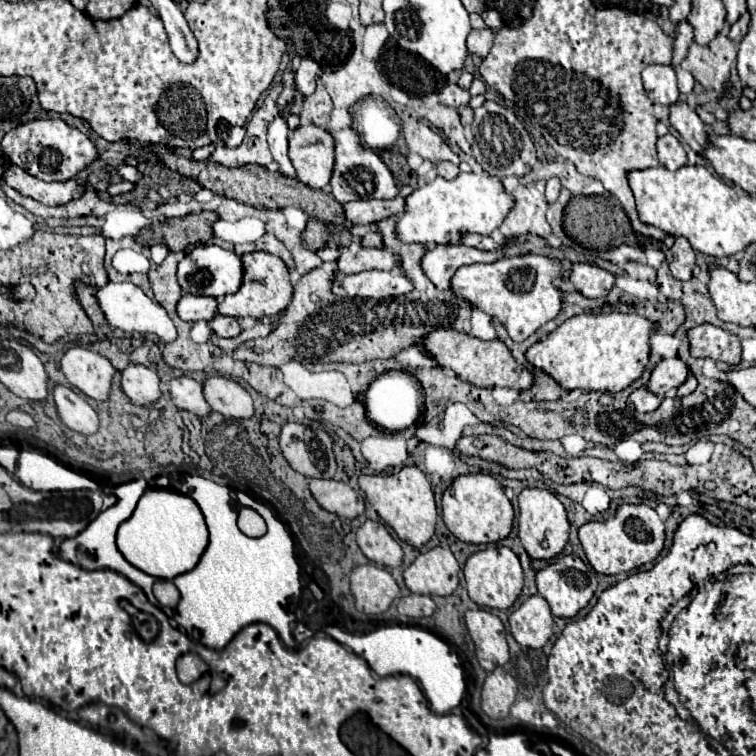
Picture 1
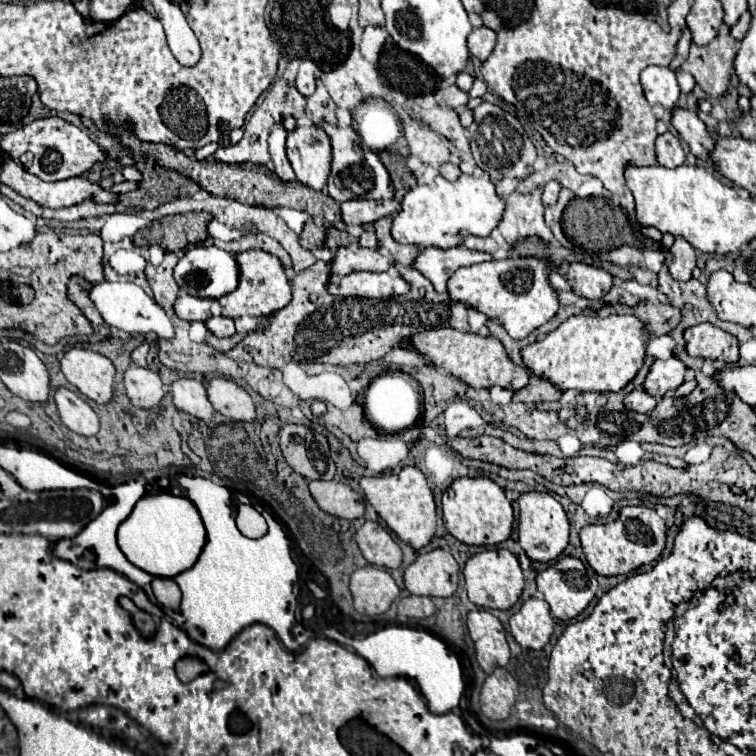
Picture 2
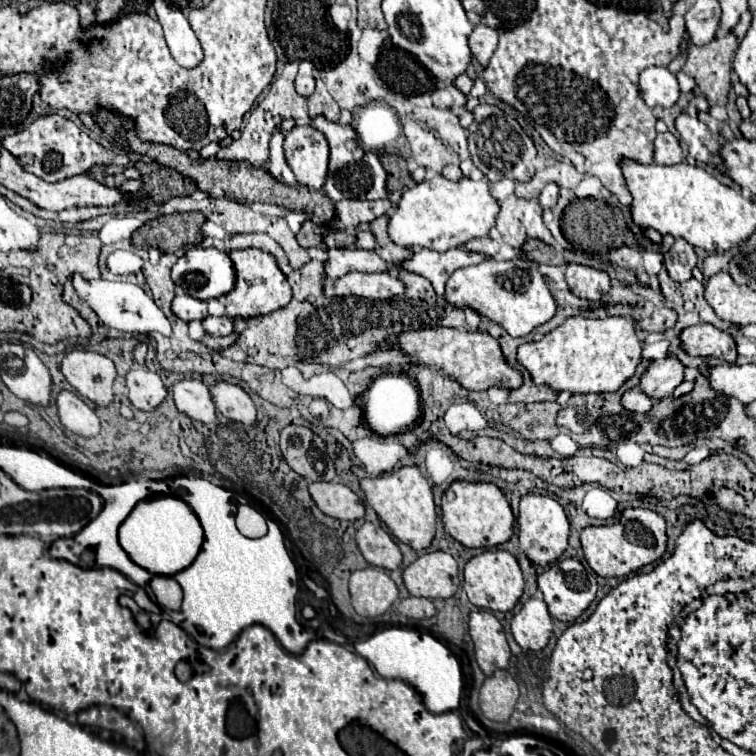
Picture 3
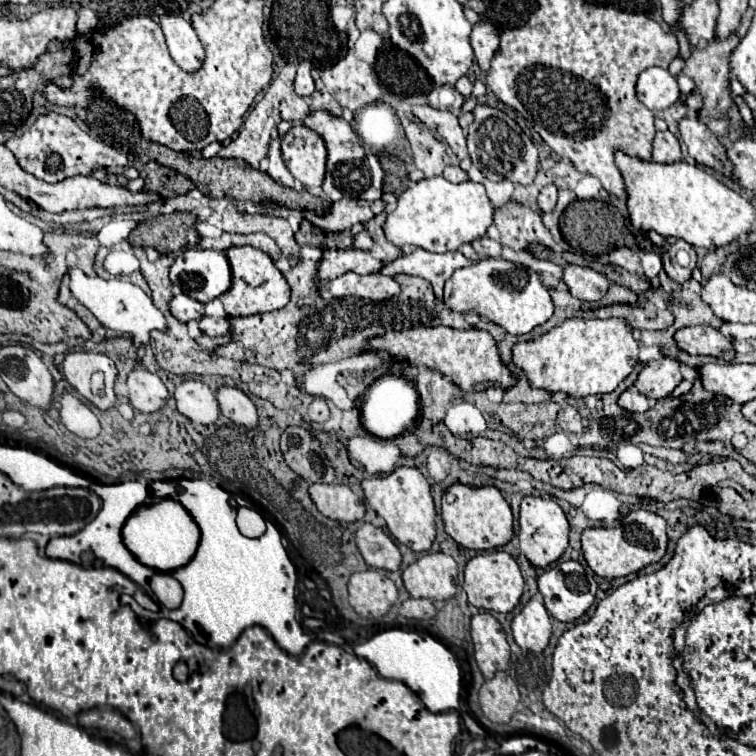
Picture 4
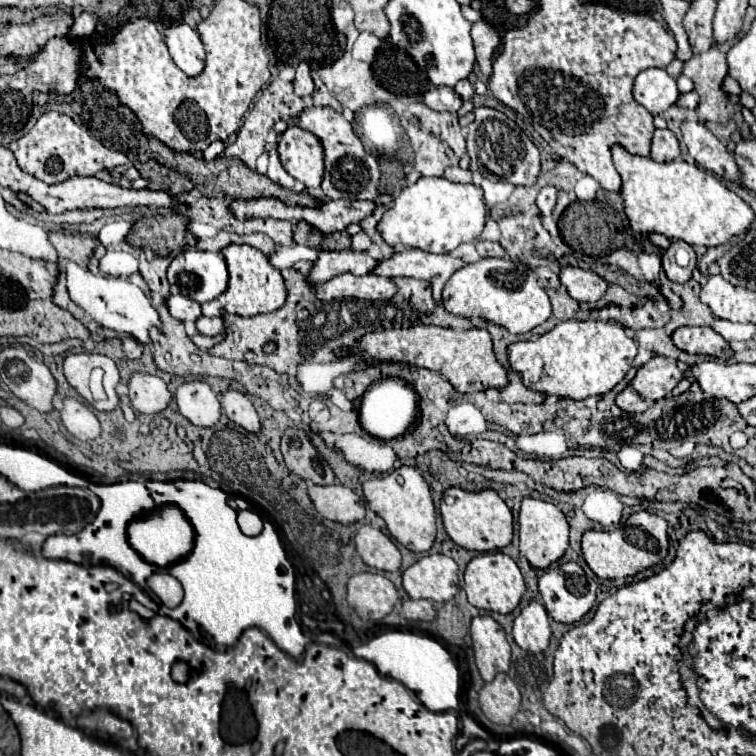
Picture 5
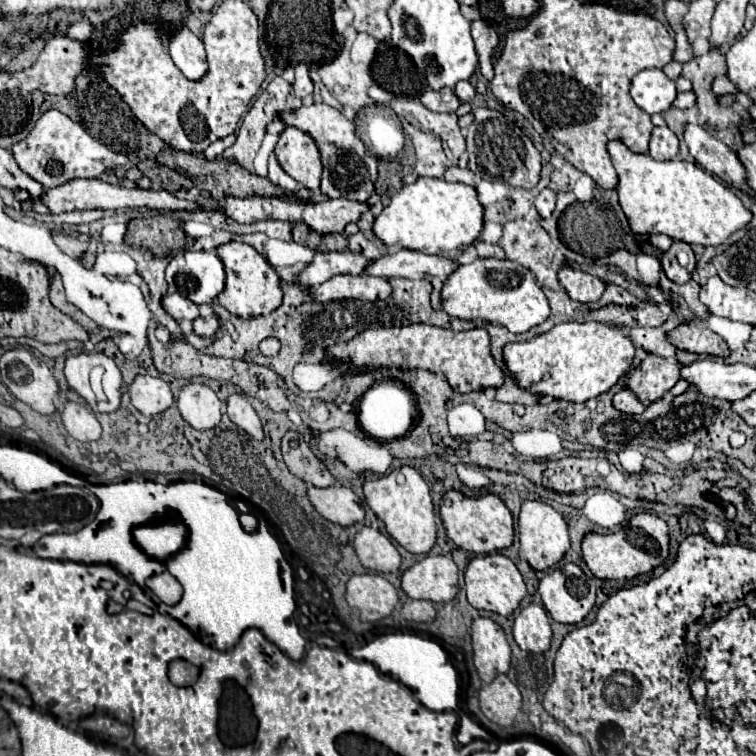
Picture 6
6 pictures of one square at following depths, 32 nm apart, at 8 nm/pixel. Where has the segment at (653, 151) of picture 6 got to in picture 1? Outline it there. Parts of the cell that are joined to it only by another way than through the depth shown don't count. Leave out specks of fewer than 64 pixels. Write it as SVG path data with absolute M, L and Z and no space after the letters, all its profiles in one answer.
M672 134L658 138L658 158L660 158L662 166L666 166L668 170L676 170L676 168L682 168L688 164L686 150L678 142L678 138Z

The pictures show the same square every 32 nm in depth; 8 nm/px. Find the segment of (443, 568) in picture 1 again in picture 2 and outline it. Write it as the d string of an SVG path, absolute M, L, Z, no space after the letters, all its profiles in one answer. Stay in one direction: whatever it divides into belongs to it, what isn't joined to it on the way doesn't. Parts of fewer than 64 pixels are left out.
M436 548L420 554L406 570L404 584L416 596L452 596L458 588L458 562L450 550Z

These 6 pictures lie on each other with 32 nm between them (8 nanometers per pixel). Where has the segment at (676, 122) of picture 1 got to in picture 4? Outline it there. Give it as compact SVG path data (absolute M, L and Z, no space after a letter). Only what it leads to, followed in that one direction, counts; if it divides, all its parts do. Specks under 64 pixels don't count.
M684 116L678 122L678 130L682 134L686 148L688 148L688 154L698 164L710 166L724 176L728 176L732 172L732 164L726 158L722 142L716 140L716 136L706 128L706 124L702 124L698 118Z

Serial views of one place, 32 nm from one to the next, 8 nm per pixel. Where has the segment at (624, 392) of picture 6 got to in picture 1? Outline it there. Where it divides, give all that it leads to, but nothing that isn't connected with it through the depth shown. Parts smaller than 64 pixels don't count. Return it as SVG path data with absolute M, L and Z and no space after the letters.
M646 386L634 390L630 396L628 396L628 406L636 408L638 412L654 412L658 406L662 404L662 398L648 392Z

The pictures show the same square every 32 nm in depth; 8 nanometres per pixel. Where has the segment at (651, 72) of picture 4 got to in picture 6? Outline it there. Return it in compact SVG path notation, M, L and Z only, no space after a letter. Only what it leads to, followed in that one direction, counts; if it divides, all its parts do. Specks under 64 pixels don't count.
M658 68L642 70L634 76L630 94L648 114L664 112L676 100L676 84Z

